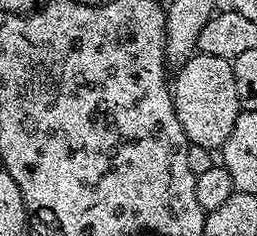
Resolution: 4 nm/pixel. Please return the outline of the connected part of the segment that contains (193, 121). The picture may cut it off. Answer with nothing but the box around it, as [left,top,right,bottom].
[173,53,241,148]

